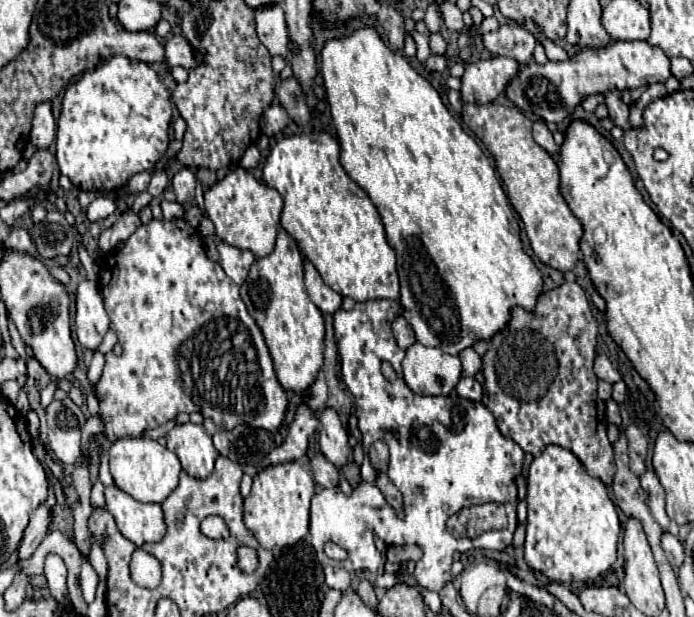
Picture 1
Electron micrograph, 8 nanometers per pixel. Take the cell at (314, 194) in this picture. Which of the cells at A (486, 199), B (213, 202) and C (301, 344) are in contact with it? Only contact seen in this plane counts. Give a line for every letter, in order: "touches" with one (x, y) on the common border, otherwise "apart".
A: touches (377, 212)
B: touches (281, 198)
C: touches (295, 241)

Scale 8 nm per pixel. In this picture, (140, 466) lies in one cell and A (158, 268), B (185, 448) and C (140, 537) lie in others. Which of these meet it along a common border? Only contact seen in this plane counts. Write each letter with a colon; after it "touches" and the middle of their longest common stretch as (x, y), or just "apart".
A: touches (125, 436)
B: touches (174, 453)
C: touches (133, 496)

